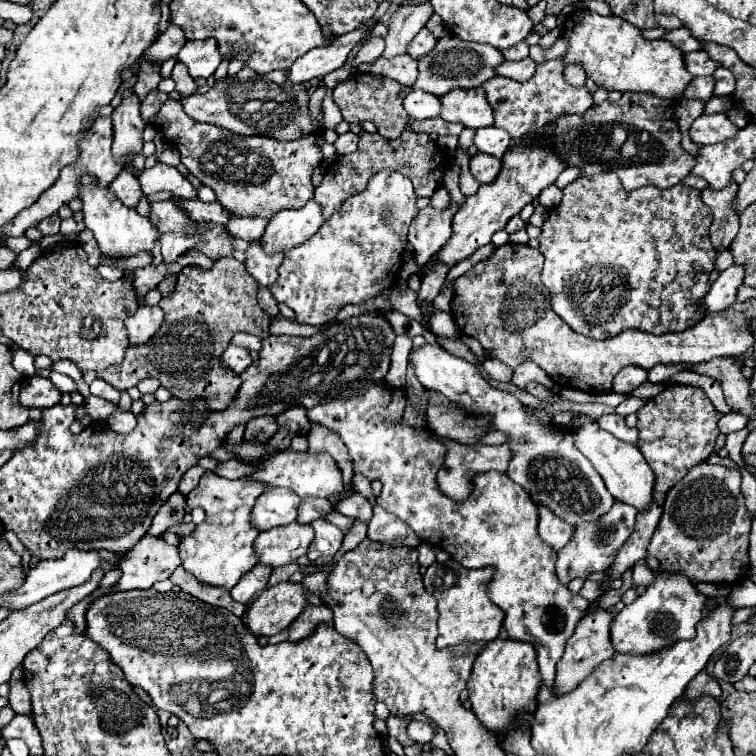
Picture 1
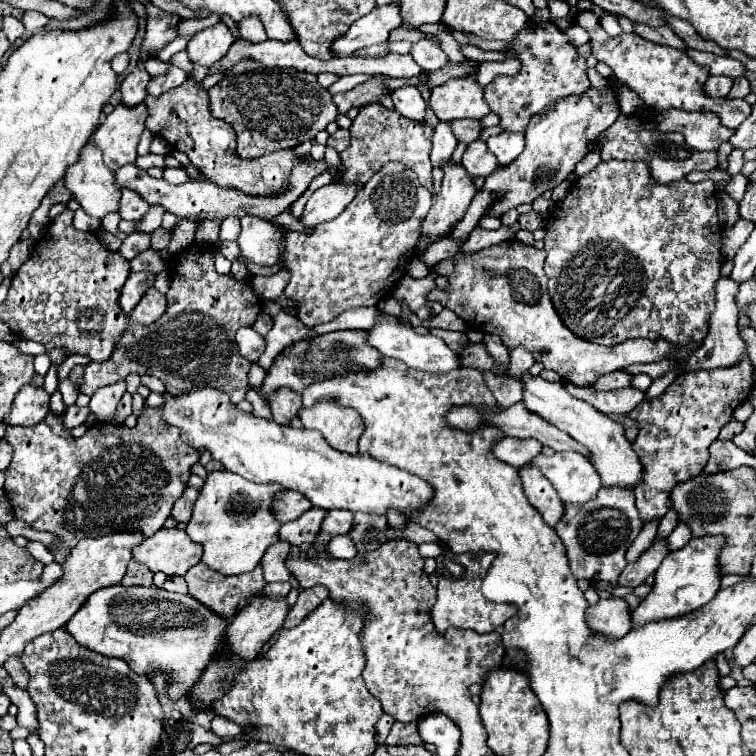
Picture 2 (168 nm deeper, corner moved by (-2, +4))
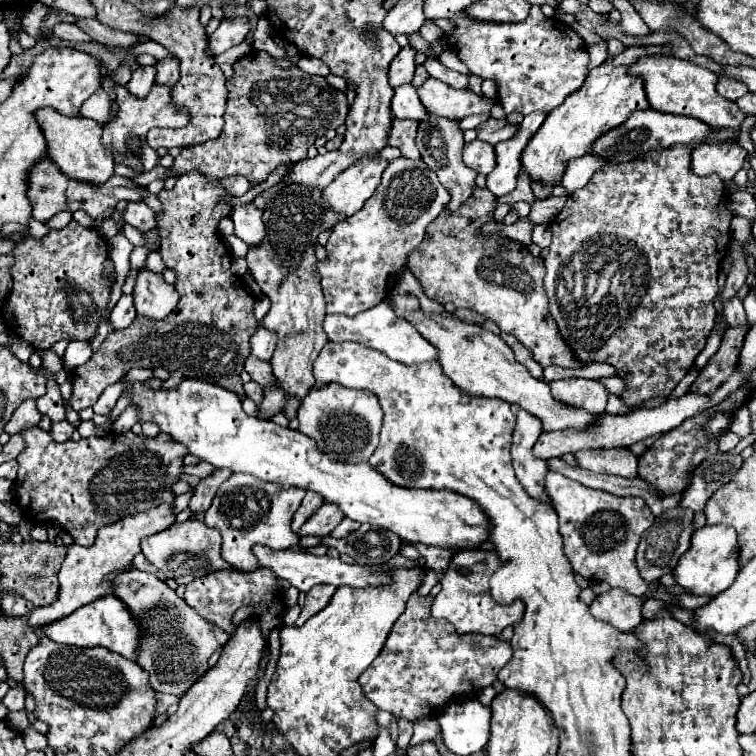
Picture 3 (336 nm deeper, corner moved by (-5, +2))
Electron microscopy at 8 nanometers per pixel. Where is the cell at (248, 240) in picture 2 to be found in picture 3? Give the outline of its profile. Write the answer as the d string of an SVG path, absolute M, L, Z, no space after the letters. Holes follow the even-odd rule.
M242 205L232 209L232 221L236 225L236 237L240 237L248 247L260 245L264 241L264 221L262 211L252 205Z

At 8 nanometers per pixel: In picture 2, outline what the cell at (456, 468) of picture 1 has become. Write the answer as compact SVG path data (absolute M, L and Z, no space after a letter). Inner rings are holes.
M505 437L495 447L493 453L497 459L505 461L511 467L523 467L533 457L541 453L543 445L537 439L517 439L517 437Z

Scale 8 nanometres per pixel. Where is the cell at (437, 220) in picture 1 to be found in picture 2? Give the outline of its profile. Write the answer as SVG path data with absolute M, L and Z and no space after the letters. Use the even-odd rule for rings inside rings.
M449 159L441 165L441 169L443 185L441 191L433 197L433 207L427 213L421 231L423 235L429 235L433 239L447 235L449 225L453 225L453 221L459 221L465 215L465 209L477 193L473 177L459 163Z

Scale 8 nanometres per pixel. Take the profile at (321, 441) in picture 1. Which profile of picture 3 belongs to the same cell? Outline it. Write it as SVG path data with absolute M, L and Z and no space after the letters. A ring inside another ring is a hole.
M330 383L328 387L310 391L298 409L300 431L316 439L318 447L336 461L358 463L358 459L370 459L378 445L378 433L382 427L382 411L376 397L368 391L356 391Z

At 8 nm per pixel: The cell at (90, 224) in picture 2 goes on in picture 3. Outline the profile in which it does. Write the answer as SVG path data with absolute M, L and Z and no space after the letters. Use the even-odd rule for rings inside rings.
M116 221L116 225L124 231L124 235L128 237L128 241L132 243L132 245L144 245L144 241L142 241L142 237L140 237L140 233L134 229L134 227L130 227L128 223L120 223L120 221Z

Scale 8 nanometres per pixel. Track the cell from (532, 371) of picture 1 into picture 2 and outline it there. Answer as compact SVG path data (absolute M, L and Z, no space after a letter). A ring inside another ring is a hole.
M515 347L515 349L509 349L509 357L511 357L511 373L519 375L523 371L529 371L531 365L535 363L533 355L527 351L527 349L521 349L521 347Z

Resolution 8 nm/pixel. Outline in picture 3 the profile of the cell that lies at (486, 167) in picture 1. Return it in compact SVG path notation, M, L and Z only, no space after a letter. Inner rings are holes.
M476 139L464 147L464 163L476 173L488 175L494 169L494 147Z

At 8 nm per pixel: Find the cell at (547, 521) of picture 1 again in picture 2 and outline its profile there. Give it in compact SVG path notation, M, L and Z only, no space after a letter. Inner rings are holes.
M525 465L519 469L519 477L523 483L523 491L529 503L543 515L543 519L555 527L555 523L563 517L563 501L557 497L557 491L549 481L541 475L541 471L533 465Z

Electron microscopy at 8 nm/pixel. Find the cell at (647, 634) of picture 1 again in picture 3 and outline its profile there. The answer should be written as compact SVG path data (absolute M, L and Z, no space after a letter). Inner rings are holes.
M714 525L694 531L690 549L678 559L676 567L672 569L672 577L682 589L686 589L692 595L714 597L732 585L732 581L738 575L738 569L740 567L738 567L736 531L728 525Z

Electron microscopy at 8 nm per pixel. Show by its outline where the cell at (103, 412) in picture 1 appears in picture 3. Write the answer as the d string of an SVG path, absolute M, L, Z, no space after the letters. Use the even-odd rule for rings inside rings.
M58 421L58 423L54 423L52 425L52 437L56 439L56 441L60 441L60 443L64 443L66 439L70 439L72 437L72 433L76 431L76 427L70 423L70 421Z

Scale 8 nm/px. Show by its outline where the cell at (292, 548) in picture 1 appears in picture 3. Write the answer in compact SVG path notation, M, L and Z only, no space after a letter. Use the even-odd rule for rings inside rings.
M324 503L324 505L300 527L300 537L306 537L306 535L314 535L314 537L330 535L330 531L340 523L340 519L344 519L344 515L340 515L340 509L338 509L338 507L332 507L332 503Z

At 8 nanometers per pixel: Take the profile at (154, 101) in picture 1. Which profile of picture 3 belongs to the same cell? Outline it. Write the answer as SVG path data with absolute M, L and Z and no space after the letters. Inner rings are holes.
M168 55L166 59L158 61L156 65L156 85L164 85L164 87L174 87L180 79L180 67L178 67L178 59L174 55Z

